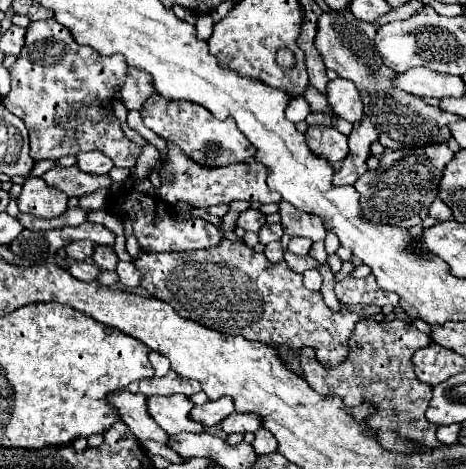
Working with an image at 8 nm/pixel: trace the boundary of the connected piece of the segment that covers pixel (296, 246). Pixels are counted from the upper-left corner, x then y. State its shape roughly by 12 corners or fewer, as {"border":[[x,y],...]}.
{"border":[[293,237],[287,249],[295,255],[307,255],[311,241]]}

